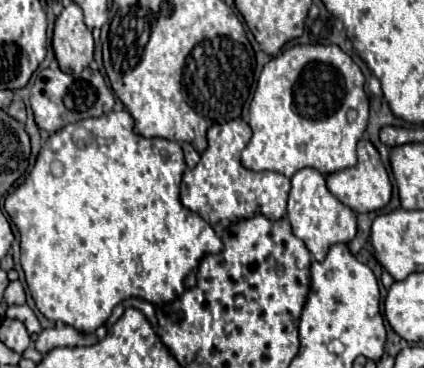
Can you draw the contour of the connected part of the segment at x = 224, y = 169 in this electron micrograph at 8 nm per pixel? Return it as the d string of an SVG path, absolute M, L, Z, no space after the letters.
M232 119L228 123L216 123L208 129L208 149L202 153L200 163L194 169L184 171L180 185L180 201L186 209L198 213L220 235L230 223L248 219L254 215L266 215L276 221L286 215L286 201L290 191L290 179L272 171L250 171L242 167L240 153L250 141L252 131L246 121Z

